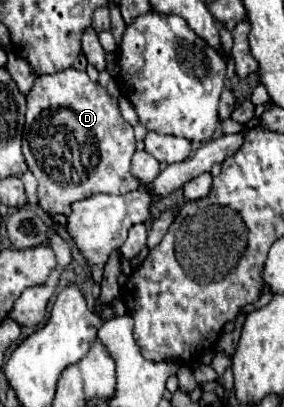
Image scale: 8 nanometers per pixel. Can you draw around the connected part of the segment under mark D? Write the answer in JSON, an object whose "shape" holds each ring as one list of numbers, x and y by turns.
{"shape":[[67,68,63,72,57,72,53,76,37,76,33,90,27,94,27,122,25,122,25,130,23,130,23,156,25,162,29,166,29,170,33,172,33,176,37,178,37,196,39,196,39,206,47,212,47,214,69,214,71,212,71,202,75,200,85,200,93,194,105,192,105,194,125,194,131,190,139,190,143,184,139,178,133,176,131,172,131,158,135,154,135,136,133,136,133,126,127,124,121,116,119,110,119,100,115,96,111,96,107,92,107,88,103,88,99,82,89,80,87,72,79,72,75,68]]}

